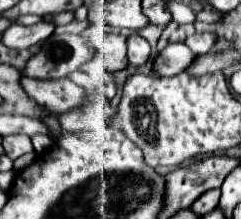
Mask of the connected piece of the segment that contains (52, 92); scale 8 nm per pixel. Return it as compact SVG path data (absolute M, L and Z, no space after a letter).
M21 78L19 80L25 94L45 108L45 112L61 114L75 106L79 106L85 100L85 92L81 86L67 80L33 80L33 78Z

